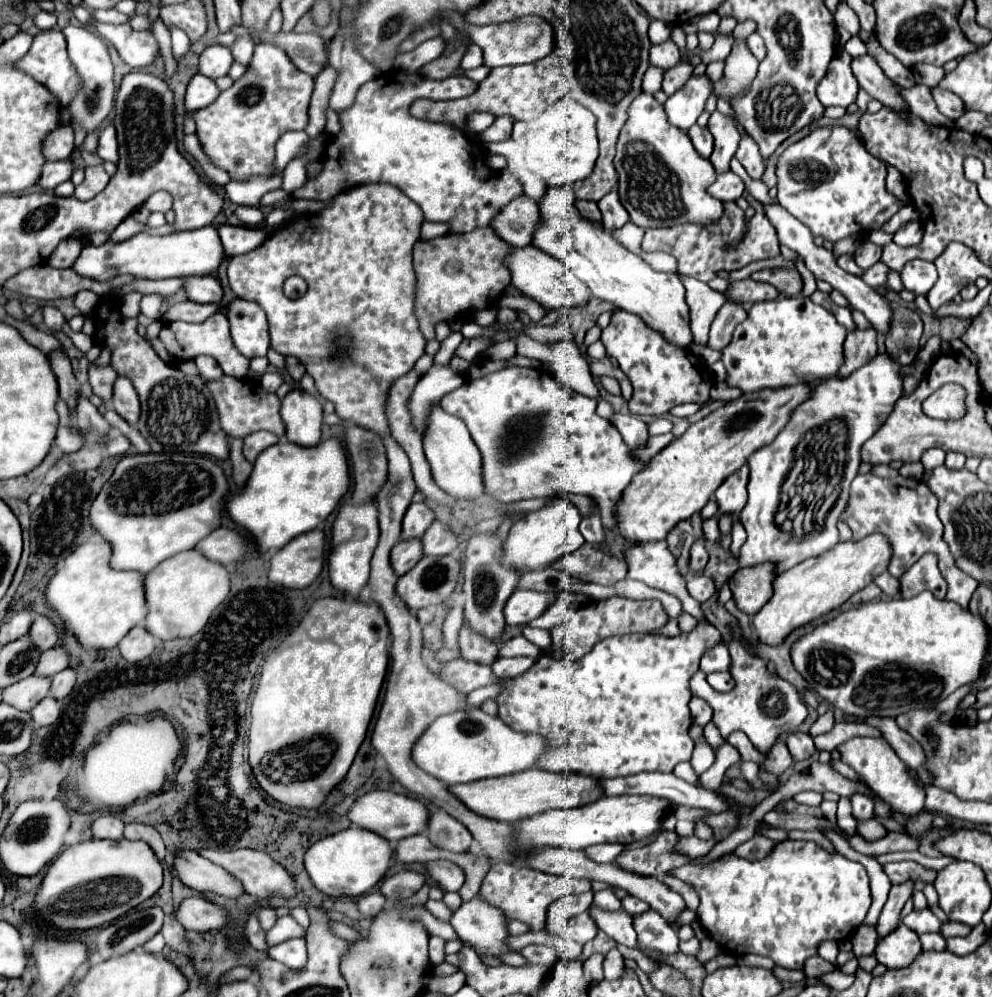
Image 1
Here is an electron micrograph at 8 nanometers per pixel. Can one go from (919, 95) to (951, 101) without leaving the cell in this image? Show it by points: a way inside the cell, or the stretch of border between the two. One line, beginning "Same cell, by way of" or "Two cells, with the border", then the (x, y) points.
Two cells, with the border (931, 89), (932, 98), (934, 99), (934, 102), (936, 102), (938, 110), (945, 117), (948, 117), (950, 120), (954, 121)

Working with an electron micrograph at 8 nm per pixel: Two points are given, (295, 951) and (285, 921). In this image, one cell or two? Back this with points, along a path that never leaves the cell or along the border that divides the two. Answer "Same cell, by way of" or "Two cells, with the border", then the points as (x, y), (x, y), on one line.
Two cells, with the border (268, 949), (272, 948), (272, 946), (276, 946), (276, 944), (281, 944), (286, 940), (291, 940), (292, 938), (304, 939)

